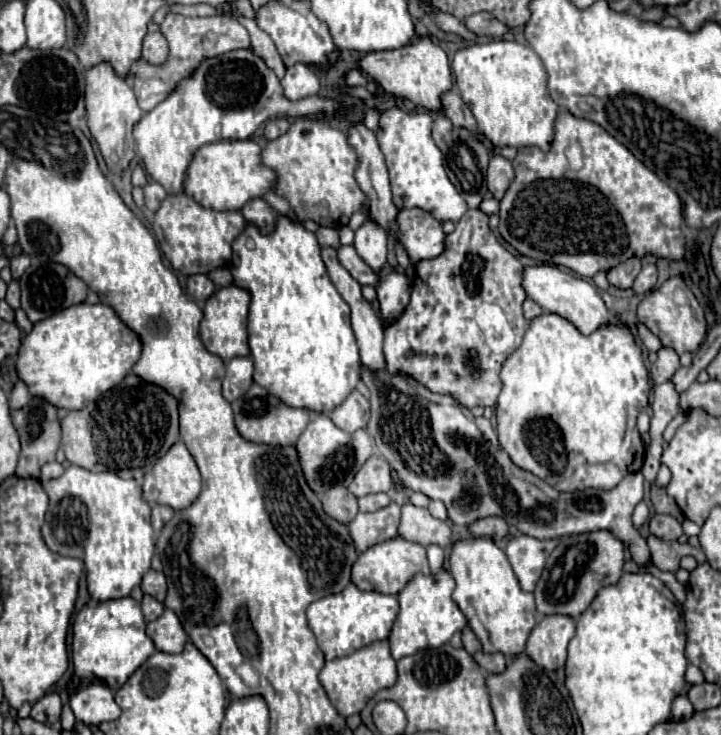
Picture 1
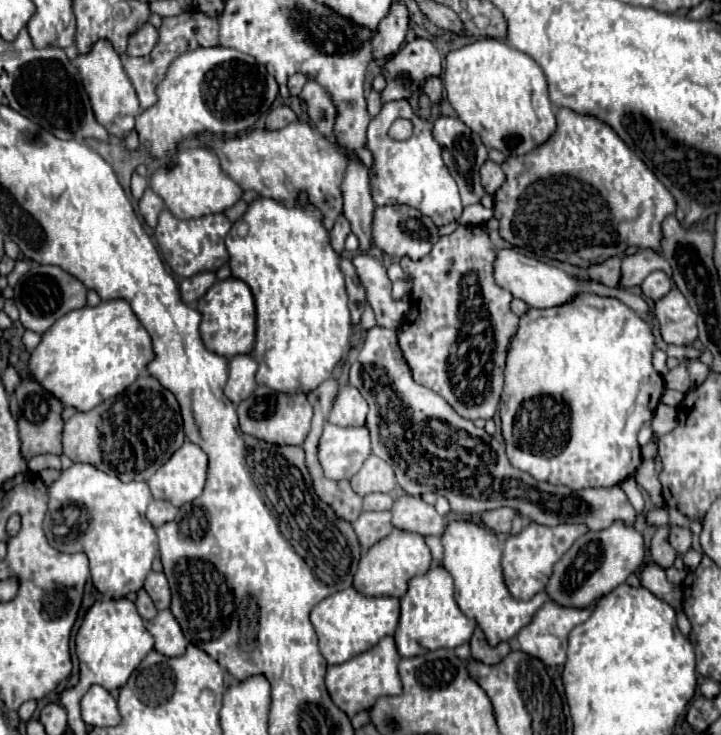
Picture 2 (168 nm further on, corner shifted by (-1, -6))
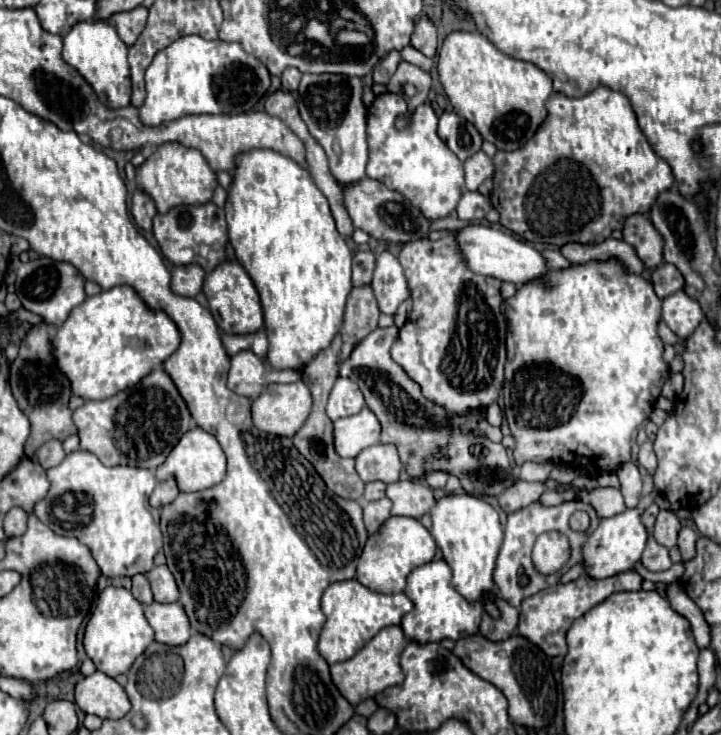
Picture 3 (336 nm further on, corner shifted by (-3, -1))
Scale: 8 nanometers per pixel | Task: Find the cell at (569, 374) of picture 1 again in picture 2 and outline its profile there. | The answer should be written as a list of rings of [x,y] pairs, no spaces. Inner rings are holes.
[[[582,293],[572,303],[566,303],[562,307],[552,309],[528,309],[526,315],[520,317],[520,327],[510,343],[506,369],[504,369],[504,391],[500,397],[500,419],[502,419],[502,437],[506,443],[506,455],[512,467],[532,475],[538,481],[548,481],[552,485],[564,485],[572,491],[588,489],[588,487],[614,487],[626,481],[642,463],[640,445],[638,445],[638,431],[640,427],[652,419],[656,405],[660,403],[660,397],[664,393],[664,379],[656,373],[652,367],[652,349],[654,349],[654,337],[646,321],[642,321],[630,307],[620,303],[618,299],[610,297],[598,297]]]

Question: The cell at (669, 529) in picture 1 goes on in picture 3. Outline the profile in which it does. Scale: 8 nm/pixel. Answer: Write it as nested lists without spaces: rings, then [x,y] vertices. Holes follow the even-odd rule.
[[[682,528],[678,534],[678,548],[682,554],[682,560],[692,560],[696,554],[696,532],[692,528]]]

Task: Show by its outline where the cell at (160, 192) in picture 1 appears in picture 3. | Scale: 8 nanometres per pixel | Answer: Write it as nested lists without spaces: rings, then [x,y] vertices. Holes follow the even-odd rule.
[[[136,190],[132,196],[132,218],[136,222],[138,228],[142,230],[152,230],[152,218],[156,214],[156,206],[150,200],[150,196],[146,196],[142,190]]]

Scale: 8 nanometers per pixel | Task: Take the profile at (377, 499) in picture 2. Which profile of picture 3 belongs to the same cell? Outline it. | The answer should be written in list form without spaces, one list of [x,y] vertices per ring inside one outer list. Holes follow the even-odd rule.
[[[368,482],[366,488],[364,488],[364,500],[370,502],[370,500],[380,500],[386,496],[386,484],[384,482]]]

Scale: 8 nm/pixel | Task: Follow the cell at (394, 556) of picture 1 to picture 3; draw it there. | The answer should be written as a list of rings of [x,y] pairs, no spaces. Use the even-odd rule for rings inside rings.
[[[390,516],[384,526],[380,526],[380,530],[368,538],[358,560],[356,580],[370,590],[380,590],[382,594],[398,594],[406,588],[406,576],[414,568],[430,562],[434,554],[436,542],[432,534],[420,524],[420,520],[408,516]]]

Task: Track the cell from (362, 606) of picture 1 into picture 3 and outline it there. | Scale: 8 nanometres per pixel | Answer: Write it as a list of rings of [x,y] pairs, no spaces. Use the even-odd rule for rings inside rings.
[[[344,580],[344,582],[334,582],[324,590],[322,610],[326,614],[326,624],[318,638],[318,652],[326,658],[328,664],[334,664],[352,658],[382,628],[400,624],[402,616],[408,610],[412,610],[412,602],[404,592],[380,594],[362,586],[358,580]]]

